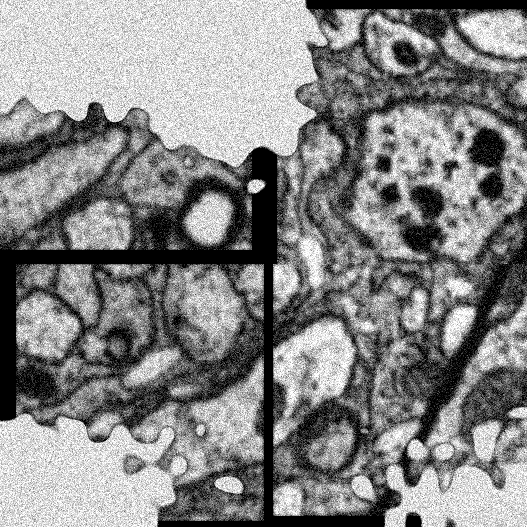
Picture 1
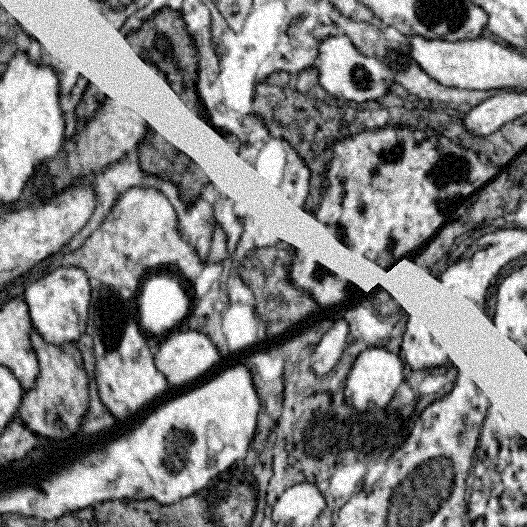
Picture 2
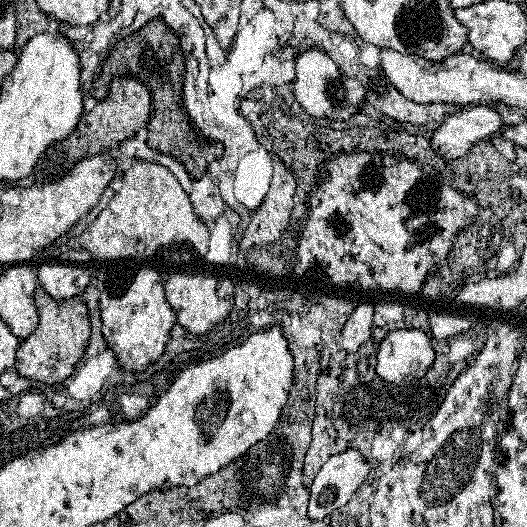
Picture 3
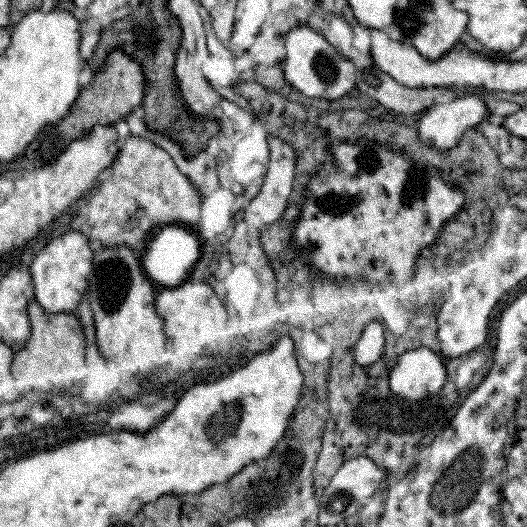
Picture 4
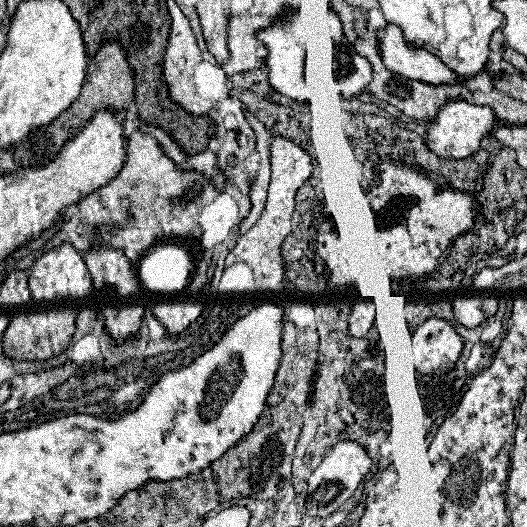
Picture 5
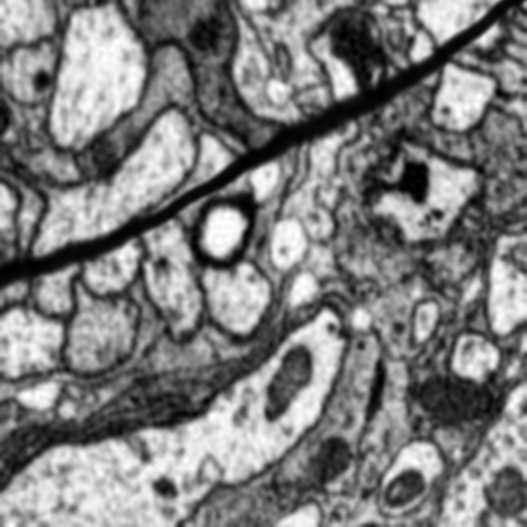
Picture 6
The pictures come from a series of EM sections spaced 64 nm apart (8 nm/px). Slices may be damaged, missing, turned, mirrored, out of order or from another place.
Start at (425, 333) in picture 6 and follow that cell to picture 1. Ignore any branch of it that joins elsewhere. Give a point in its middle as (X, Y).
(415, 314)

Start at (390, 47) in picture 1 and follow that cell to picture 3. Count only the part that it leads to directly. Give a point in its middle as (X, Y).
(320, 88)

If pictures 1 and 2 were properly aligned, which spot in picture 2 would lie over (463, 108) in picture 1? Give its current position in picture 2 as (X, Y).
(424, 135)

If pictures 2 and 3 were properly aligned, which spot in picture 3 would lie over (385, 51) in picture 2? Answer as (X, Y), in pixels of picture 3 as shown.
(363, 73)

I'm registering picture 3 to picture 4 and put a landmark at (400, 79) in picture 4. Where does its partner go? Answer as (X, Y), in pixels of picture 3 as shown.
(407, 91)

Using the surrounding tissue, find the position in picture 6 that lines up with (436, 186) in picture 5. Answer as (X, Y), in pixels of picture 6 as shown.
(447, 159)

